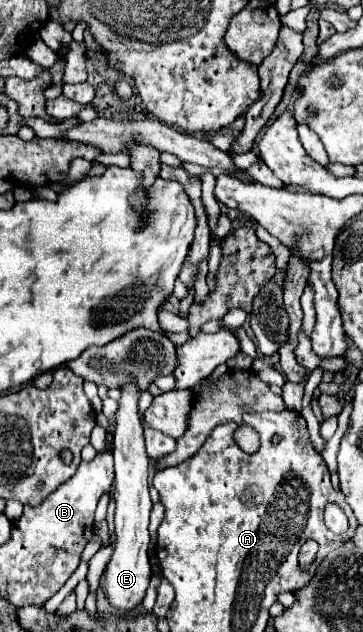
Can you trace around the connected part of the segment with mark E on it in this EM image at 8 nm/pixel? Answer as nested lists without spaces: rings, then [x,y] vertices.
[[[135,381],[121,385],[119,409],[115,413],[115,433],[113,433],[113,457],[115,457],[115,549],[107,561],[101,589],[109,603],[119,611],[133,611],[143,599],[151,579],[151,563],[148,553],[150,535],[148,531],[151,499],[149,499],[149,457],[145,453],[143,423],[139,415],[139,387]]]

